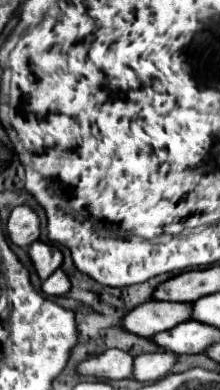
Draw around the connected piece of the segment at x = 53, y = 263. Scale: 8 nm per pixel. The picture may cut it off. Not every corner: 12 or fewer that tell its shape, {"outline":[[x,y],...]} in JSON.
{"outline":[[36,241],[28,257],[42,281],[62,263],[62,253],[52,243]]}

